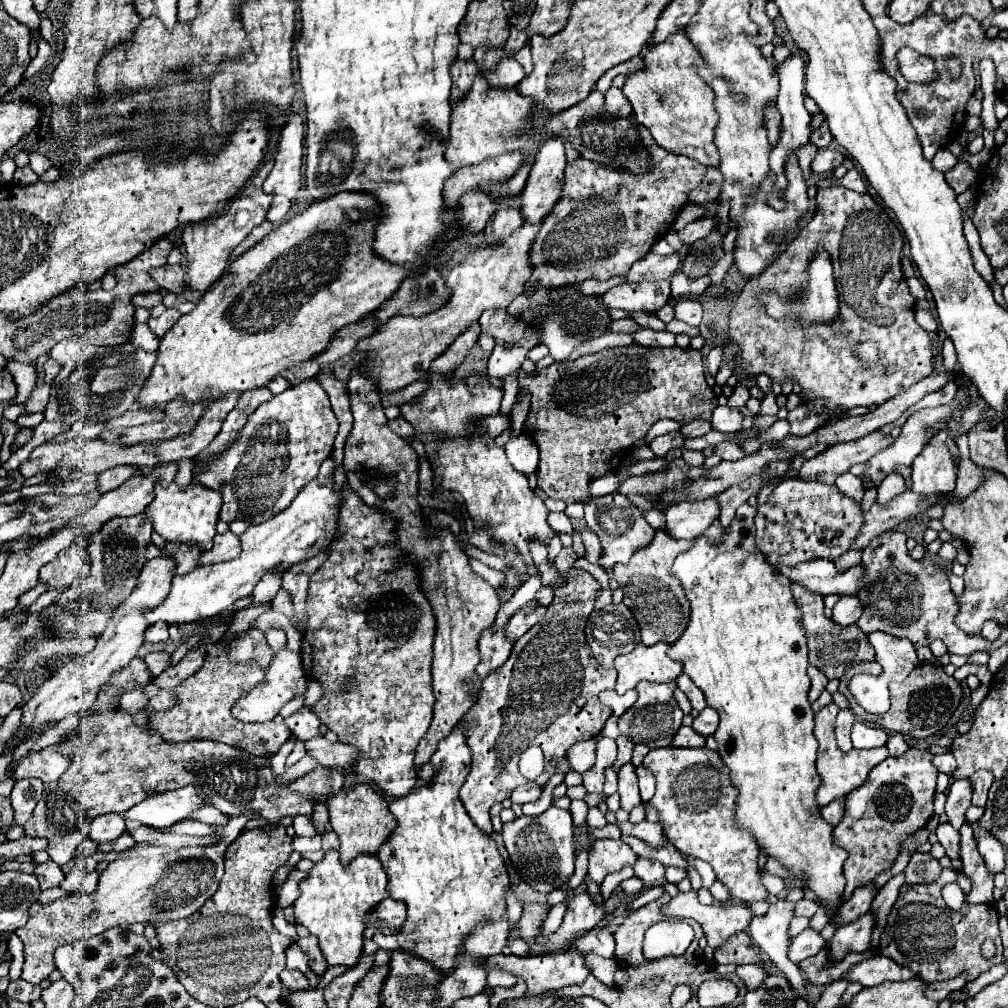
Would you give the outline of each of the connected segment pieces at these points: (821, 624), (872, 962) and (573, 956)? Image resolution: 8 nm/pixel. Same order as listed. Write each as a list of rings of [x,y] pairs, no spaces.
[[[792,584],[792,594],[794,594],[794,600],[802,612],[802,624],[806,628],[806,634],[808,634],[808,650],[810,650],[810,664],[820,668],[828,680],[834,680],[834,678],[842,678],[844,672],[854,666],[856,662],[870,662],[874,660],[874,648],[872,644],[868,642],[868,636],[854,624],[854,626],[848,626],[848,628],[836,628],[836,624],[824,616],[824,598],[818,596],[818,594],[812,594],[808,592],[804,586],[800,584]]]
[[[874,954],[868,960],[852,966],[844,974],[844,978],[850,982],[860,982],[862,986],[878,986],[884,980],[894,980],[894,982],[912,980],[912,978],[916,978],[916,974],[912,970],[892,962],[890,958],[886,958],[882,954]]]
[[[562,950],[562,952],[554,952],[554,954],[540,954],[540,956],[528,956],[528,958],[500,954],[500,956],[494,956],[492,960],[488,960],[488,968],[496,968],[496,966],[512,972],[516,976],[522,976],[528,984],[526,996],[534,996],[534,994],[542,994],[546,990],[558,990],[564,986],[580,984],[590,976],[590,966],[586,964],[584,954],[578,950]]]

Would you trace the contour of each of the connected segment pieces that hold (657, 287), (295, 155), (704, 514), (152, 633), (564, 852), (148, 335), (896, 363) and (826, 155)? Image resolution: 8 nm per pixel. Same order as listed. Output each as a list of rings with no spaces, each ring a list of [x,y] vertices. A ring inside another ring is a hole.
[[[658,280],[658,282],[630,282],[610,288],[602,302],[608,308],[620,308],[620,310],[646,310],[646,312],[658,312],[666,302],[670,300],[670,280]]]
[[[296,114],[282,130],[274,168],[270,170],[262,186],[266,194],[284,194],[288,198],[294,198],[298,194],[301,189],[304,142],[304,116]]]
[[[716,498],[698,502],[680,502],[664,512],[668,520],[668,532],[678,540],[692,540],[700,536],[720,516],[720,504]]]
[[[156,622],[154,626],[148,628],[146,640],[148,642],[166,642],[168,640],[168,626],[164,626],[162,622]]]
[[[550,806],[540,816],[520,816],[502,826],[502,836],[506,850],[510,854],[512,866],[526,882],[544,880],[550,884],[540,884],[542,894],[550,894],[554,890],[564,890],[568,878],[574,874],[574,832],[572,832],[572,816],[566,810]]]
[[[136,324],[130,342],[142,350],[148,350],[148,352],[158,350],[158,336],[148,328],[148,324]]]
[[[834,186],[834,188],[820,188],[818,190],[818,196],[816,196],[816,204],[818,204],[818,208],[820,208],[820,212],[812,218],[812,222],[798,234],[798,238],[796,240],[792,240],[792,244],[786,248],[786,252],[776,260],[776,264],[772,264],[764,274],[760,274],[756,280],[750,280],[746,286],[744,286],[744,290],[742,290],[742,294],[740,294],[740,298],[738,298],[738,304],[734,306],[734,310],[732,310],[732,314],[730,314],[730,328],[728,328],[728,332],[730,332],[730,344],[734,344],[734,346],[738,346],[740,348],[740,352],[742,352],[742,360],[744,360],[744,364],[746,364],[746,370],[752,374],[752,376],[758,376],[758,374],[768,374],[772,380],[776,380],[776,382],[784,382],[784,378],[792,378],[796,384],[800,382],[800,386],[804,388],[802,392],[800,392],[800,396],[804,398],[804,400],[808,400],[810,404],[812,404],[812,408],[828,408],[828,410],[832,410],[834,412],[834,408],[838,408],[838,406],[842,406],[842,408],[854,408],[854,406],[880,406],[880,404],[884,404],[886,400],[890,400],[890,398],[894,398],[896,394],[900,394],[900,392],[904,392],[906,388],[910,388],[912,384],[916,384],[918,380],[922,380],[924,376],[928,376],[930,372],[932,372],[932,342],[930,342],[930,338],[928,338],[928,332],[924,330],[924,328],[920,328],[920,324],[914,320],[914,296],[908,292],[908,286],[906,286],[906,280],[904,280],[904,274],[902,274],[902,270],[900,270],[900,252],[902,252],[902,246],[904,246],[904,242],[902,242],[902,236],[900,236],[900,232],[898,232],[898,228],[890,222],[890,218],[888,218],[888,214],[884,212],[884,208],[882,206],[878,206],[876,204],[876,200],[872,198],[872,196],[862,196],[862,194],[858,194],[858,192],[852,192],[852,190],[846,190],[846,188],[842,188],[842,186]],[[818,246],[822,246],[828,254],[830,254],[830,260],[832,260],[832,266],[834,266],[834,280],[836,280],[836,290],[838,290],[838,300],[840,300],[840,320],[838,320],[838,324],[840,326],[836,326],[836,322],[832,322],[832,324],[804,324],[802,320],[798,320],[798,318],[784,318],[784,320],[774,320],[772,316],[768,316],[766,312],[764,312],[764,304],[760,304],[760,298],[758,298],[758,294],[762,292],[762,290],[772,290],[774,288],[774,292],[778,294],[778,296],[784,297],[789,294],[796,294],[798,290],[802,290],[802,288],[806,288],[807,285],[807,267],[812,260],[812,252],[818,248]],[[868,340],[874,340],[876,344],[878,344],[878,366],[872,370],[872,368],[868,368],[864,362],[858,362],[858,358],[852,354],[852,352],[848,352],[850,348],[852,348],[852,344],[860,344],[860,342],[868,342]]]
[[[820,148],[812,160],[812,172],[816,174],[824,174],[828,170],[834,170],[836,166],[840,166],[844,160],[844,156],[838,150],[832,148]]]

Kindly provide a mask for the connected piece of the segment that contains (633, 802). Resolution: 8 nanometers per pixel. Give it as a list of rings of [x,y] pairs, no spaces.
[[[632,762],[624,764],[618,772],[618,794],[620,794],[620,804],[624,810],[632,810],[634,806],[642,804],[640,792],[638,792],[638,778],[636,778],[636,768]]]

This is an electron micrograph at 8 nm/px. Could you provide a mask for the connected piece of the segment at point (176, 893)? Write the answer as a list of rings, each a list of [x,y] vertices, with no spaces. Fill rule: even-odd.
[[[232,816],[226,826],[216,826],[216,834],[222,842],[206,848],[158,848],[150,844],[136,844],[120,854],[100,874],[98,888],[92,894],[68,894],[50,904],[34,902],[30,906],[30,918],[26,926],[18,928],[16,934],[24,942],[24,968],[22,980],[40,984],[48,978],[54,966],[54,950],[70,940],[92,938],[114,926],[130,926],[134,922],[154,924],[182,920],[194,914],[218,888],[224,874],[224,852],[234,838],[242,832],[246,816]],[[190,862],[212,864],[212,866],[190,866]]]

